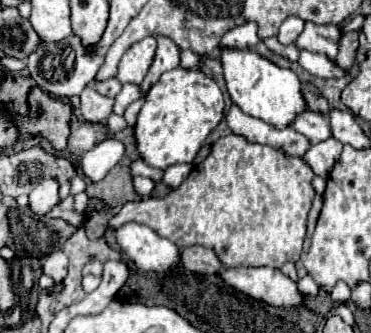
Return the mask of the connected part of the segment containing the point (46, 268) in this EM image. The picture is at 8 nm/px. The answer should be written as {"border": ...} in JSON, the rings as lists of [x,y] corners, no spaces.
{"border":[[[61,250],[43,256],[41,264],[43,264],[43,274],[51,276],[55,282],[61,282],[67,276],[67,256]]]}

